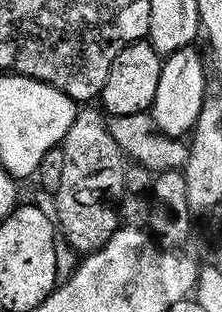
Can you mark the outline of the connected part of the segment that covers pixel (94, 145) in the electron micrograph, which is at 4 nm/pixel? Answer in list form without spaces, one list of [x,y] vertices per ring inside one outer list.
[[[94,108],[79,109],[76,120],[61,145],[65,161],[64,176],[60,176],[56,191],[56,222],[60,227],[61,237],[71,249],[82,256],[94,254],[102,246],[106,246],[108,240],[119,230],[120,203],[126,193],[128,173],[127,159],[110,135],[107,115],[101,109],[90,109]]]

